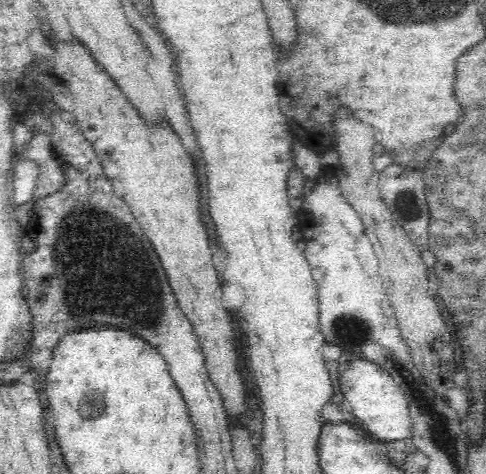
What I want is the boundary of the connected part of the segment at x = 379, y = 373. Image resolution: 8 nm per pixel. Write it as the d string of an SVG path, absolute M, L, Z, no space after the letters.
M354 358L349 364L341 367L338 383L352 415L367 428L369 434L375 436L375 440L393 442L412 438L413 425L408 401L400 386L386 370L369 361Z

